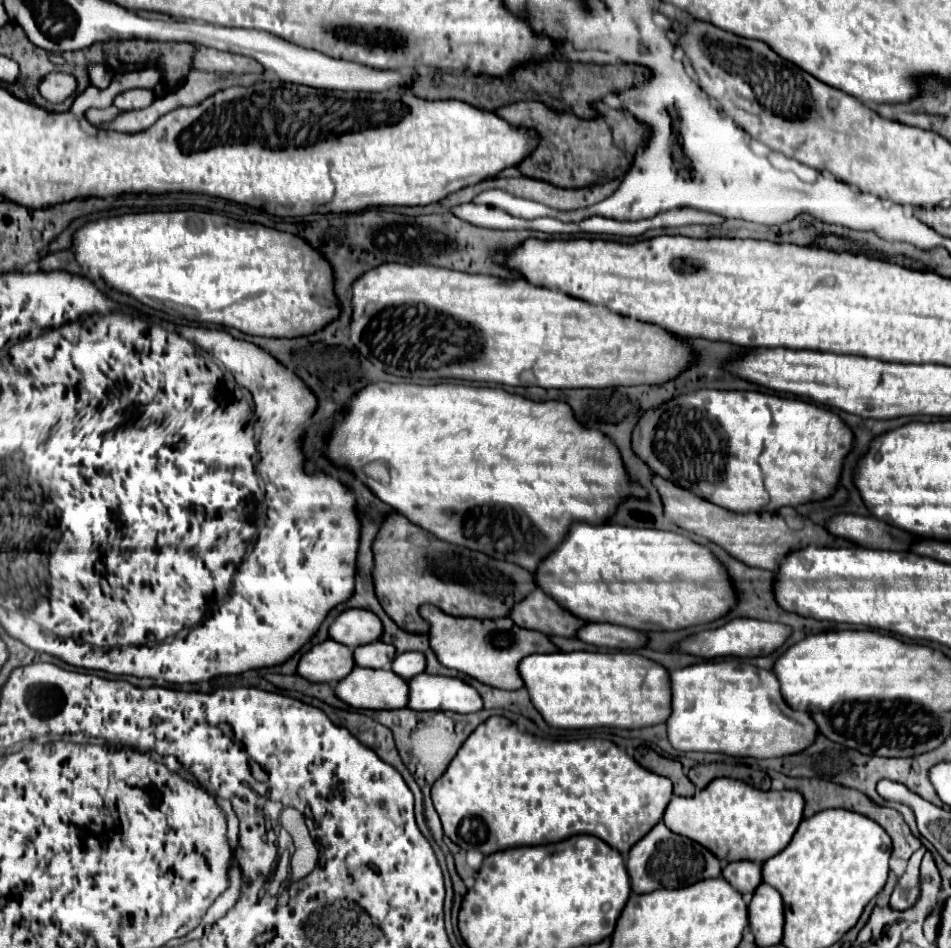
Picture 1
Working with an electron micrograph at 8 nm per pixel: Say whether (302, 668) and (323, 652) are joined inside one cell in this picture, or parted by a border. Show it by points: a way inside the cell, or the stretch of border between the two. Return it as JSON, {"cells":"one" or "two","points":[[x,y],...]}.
{"cells":"one","points":[[309,668]]}

